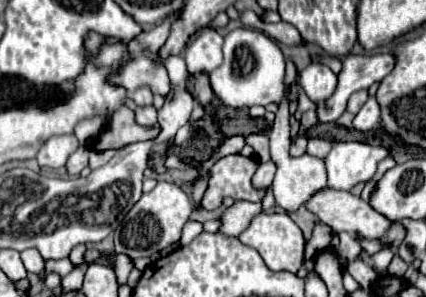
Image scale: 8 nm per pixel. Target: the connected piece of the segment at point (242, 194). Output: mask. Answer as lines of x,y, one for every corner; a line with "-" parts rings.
230,154
218,158
208,170
208,188
202,198
202,208
216,210
222,206
224,198
262,204
266,190
252,184
252,176
256,170
258,160
254,156

